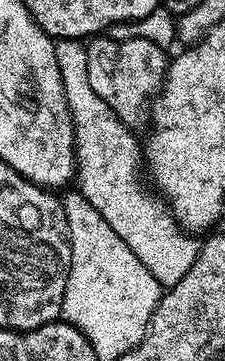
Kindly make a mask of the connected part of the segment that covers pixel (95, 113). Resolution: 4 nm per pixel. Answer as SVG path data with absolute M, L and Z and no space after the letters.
M57 39L55 58L59 74L62 76L63 93L66 94L72 129L75 132L76 175L74 178L76 186L80 188L81 199L94 206L98 214L101 214L110 228L114 230L114 234L122 239L122 242L125 242L134 254L138 255L139 261L150 270L150 274L160 283L161 287L169 288L176 285L182 280L186 271L193 266L194 259L199 252L199 241L191 233L181 229L175 216L172 215L168 202L156 193L150 184L149 186L146 184L146 162L141 143L139 146L135 138L137 135L125 127L90 86L87 47L80 40Z

